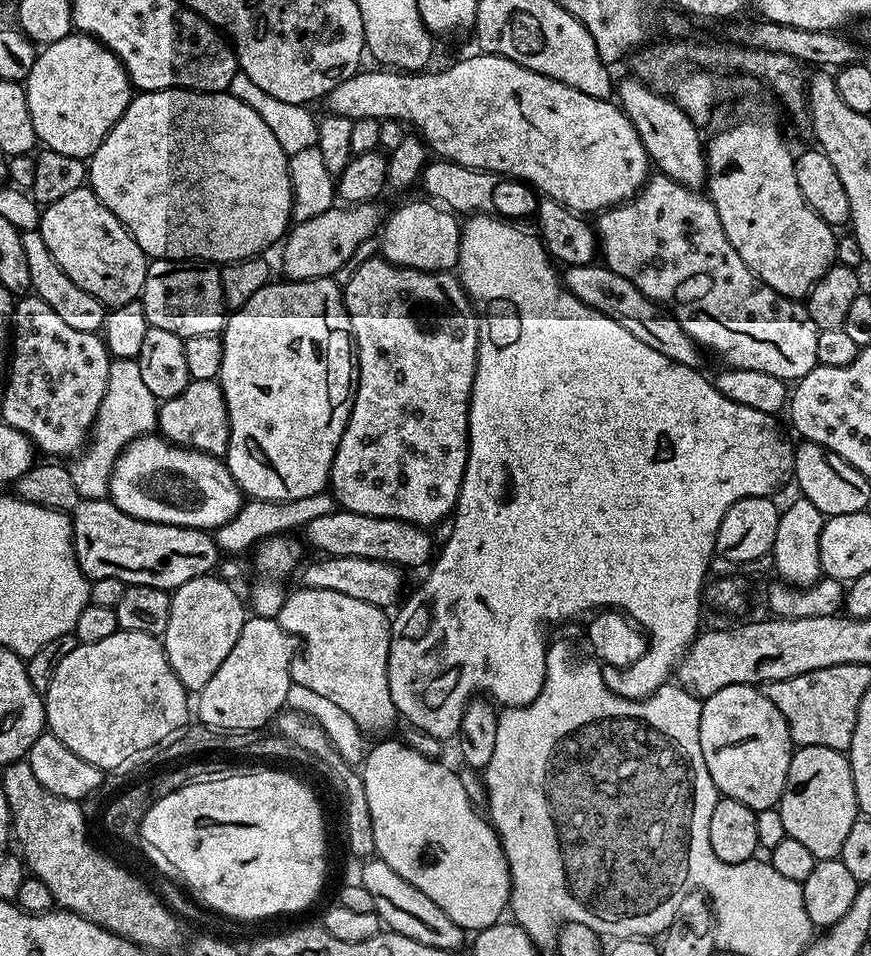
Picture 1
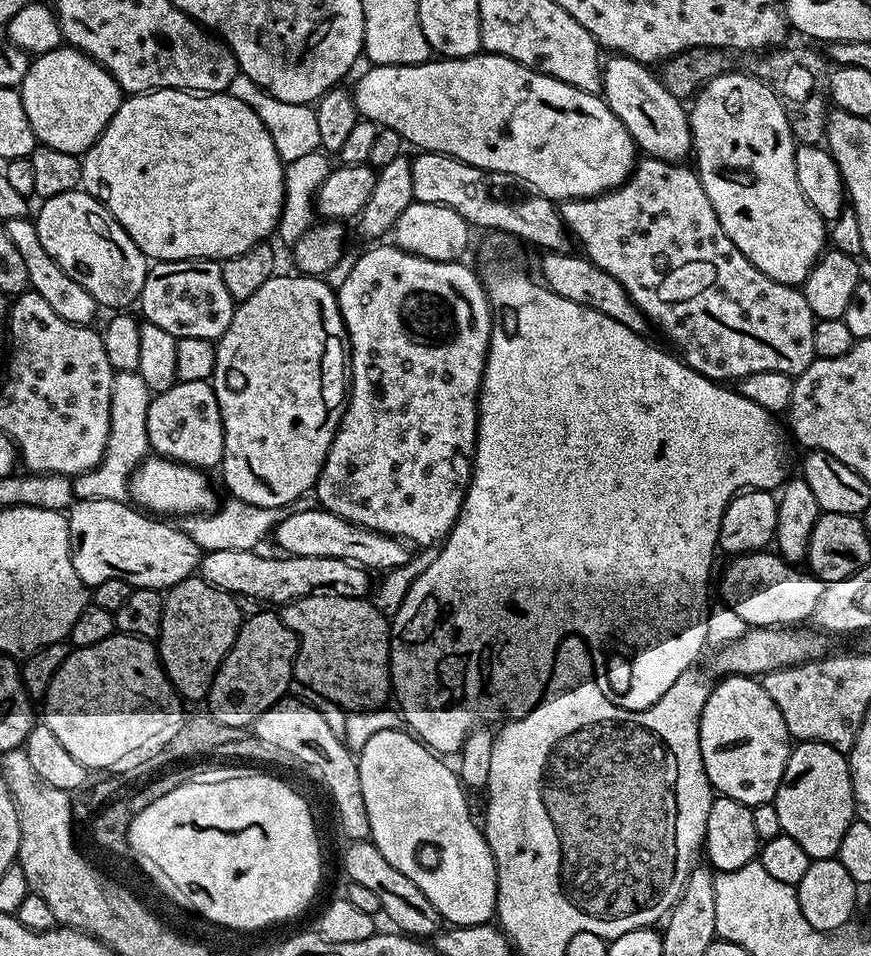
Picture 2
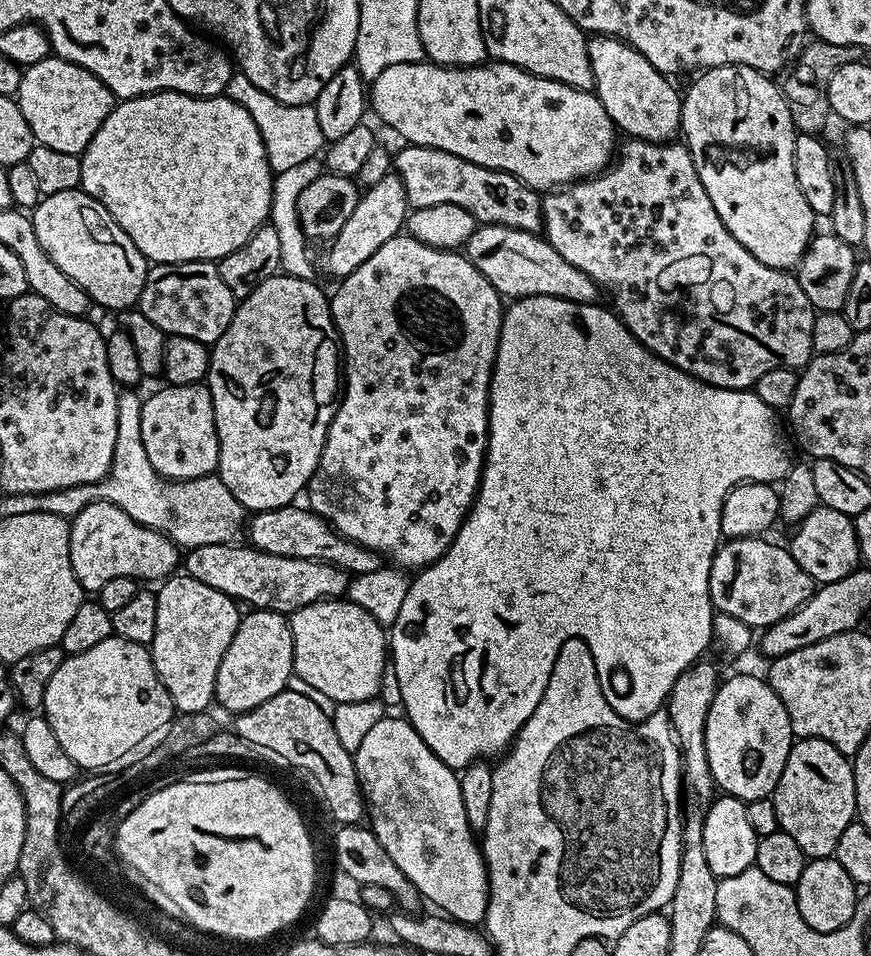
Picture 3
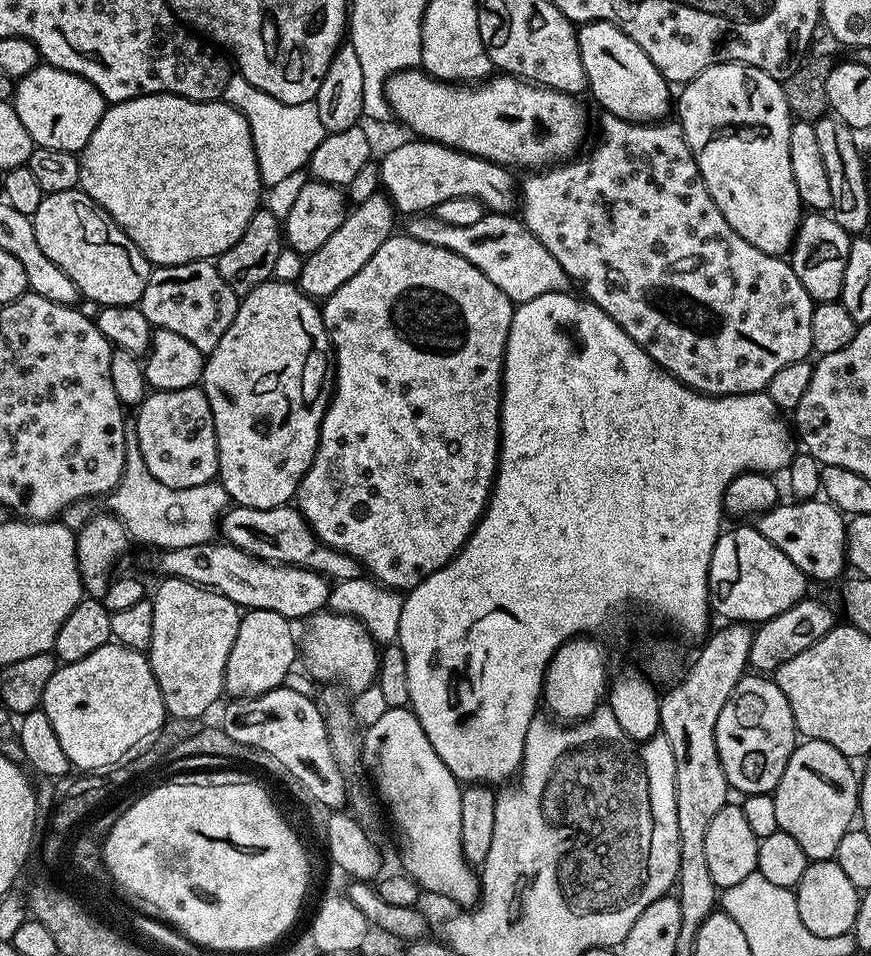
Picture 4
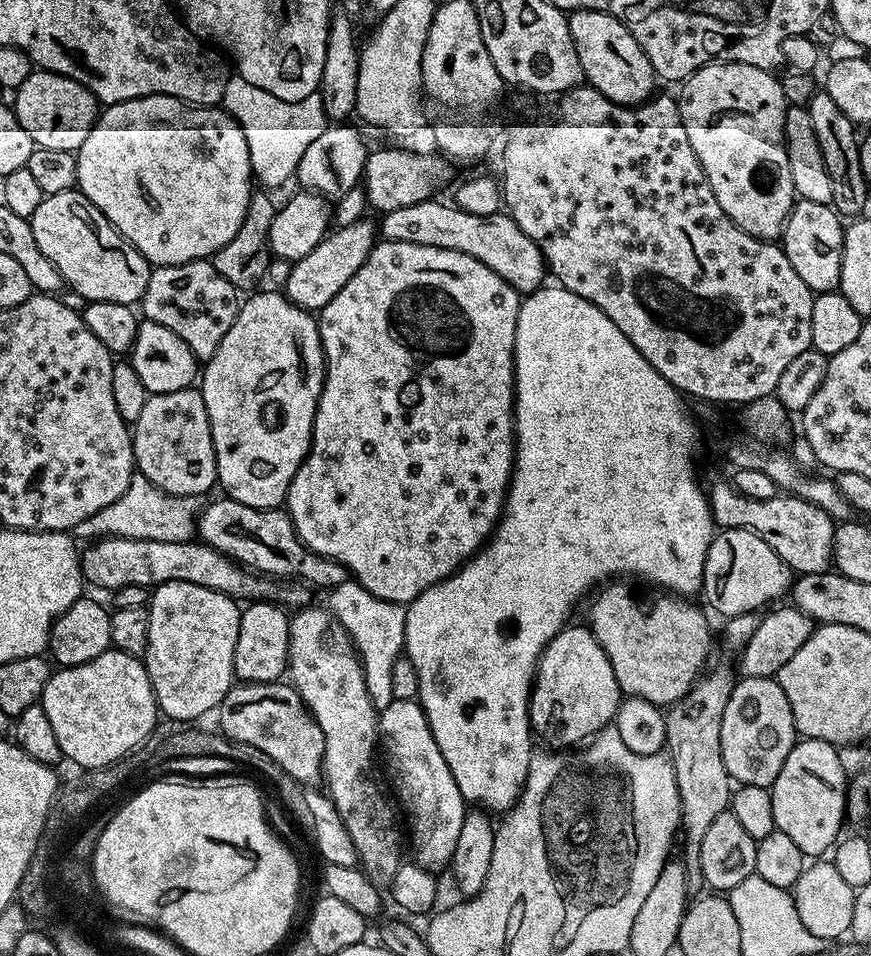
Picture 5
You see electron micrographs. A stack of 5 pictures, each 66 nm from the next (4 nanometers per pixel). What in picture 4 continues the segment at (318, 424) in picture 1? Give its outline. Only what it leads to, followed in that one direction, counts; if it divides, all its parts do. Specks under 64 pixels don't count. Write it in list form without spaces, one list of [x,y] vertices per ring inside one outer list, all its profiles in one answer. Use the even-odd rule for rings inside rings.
[[[271,279],[262,286],[250,290],[238,306],[234,314],[234,322],[222,334],[218,341],[218,346],[207,353],[204,362],[204,378],[202,387],[206,398],[210,402],[210,410],[214,418],[214,430],[216,431],[216,441],[218,442],[218,458],[220,459],[220,471],[218,473],[219,483],[224,485],[229,497],[241,508],[279,508],[287,505],[296,495],[296,488],[302,482],[306,470],[316,453],[318,438],[320,437],[320,427],[324,411],[328,408],[330,399],[329,393],[324,392],[324,383],[330,380],[330,345],[328,343],[328,331],[324,325],[324,313],[321,305],[311,296],[307,296],[303,290],[295,283]]]

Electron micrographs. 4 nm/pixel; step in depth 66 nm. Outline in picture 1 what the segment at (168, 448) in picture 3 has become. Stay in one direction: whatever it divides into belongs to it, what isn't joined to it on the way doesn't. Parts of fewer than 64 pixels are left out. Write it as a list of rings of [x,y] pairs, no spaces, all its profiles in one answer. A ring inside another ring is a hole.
[[[189,379],[186,390],[159,405],[156,422],[159,435],[169,444],[180,448],[192,448],[217,458],[228,455],[230,442],[230,422],[226,410],[226,398],[216,380]]]

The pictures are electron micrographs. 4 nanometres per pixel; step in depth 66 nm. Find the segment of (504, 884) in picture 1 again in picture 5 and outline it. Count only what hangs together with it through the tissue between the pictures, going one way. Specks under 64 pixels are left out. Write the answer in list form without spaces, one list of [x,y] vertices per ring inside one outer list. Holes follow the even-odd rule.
[[[395,698],[394,700],[390,702],[390,706],[388,706],[385,709],[380,710],[378,712],[378,736],[379,736],[379,739],[382,741],[383,751],[384,751],[384,748],[386,751],[388,751],[388,772],[390,775],[392,775],[393,786],[396,787],[397,797],[395,796],[395,799],[398,801],[398,804],[399,804],[398,799],[400,799],[401,805],[399,804],[399,807],[402,809],[402,812],[403,812],[402,807],[404,807],[404,812],[406,815],[408,815],[408,824],[410,827],[412,827],[412,848],[414,851],[416,851],[416,856],[414,856],[415,863],[419,864],[421,868],[426,868],[429,870],[437,870],[436,868],[447,869],[449,865],[451,865],[452,863],[452,855],[454,854],[454,845],[458,843],[458,830],[462,830],[462,822],[464,821],[464,813],[466,811],[466,801],[465,801],[464,795],[460,793],[460,791],[458,790],[458,782],[454,782],[454,774],[450,774],[450,766],[446,766],[446,758],[442,758],[442,750],[438,750],[438,742],[434,742],[434,734],[430,730],[430,726],[428,725],[428,719],[426,718],[426,714],[424,713],[424,707],[421,706],[419,699],[412,698],[412,700],[401,700],[401,698]]]

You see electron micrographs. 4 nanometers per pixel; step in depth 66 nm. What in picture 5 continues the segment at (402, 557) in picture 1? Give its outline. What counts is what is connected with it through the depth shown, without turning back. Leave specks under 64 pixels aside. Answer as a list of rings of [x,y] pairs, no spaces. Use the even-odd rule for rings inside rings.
[[[231,498],[205,503],[198,517],[198,536],[214,550],[237,560],[245,568],[284,582],[307,584],[309,589],[331,590],[350,579],[346,566],[312,552],[296,537],[287,511],[280,508],[255,508]]]

